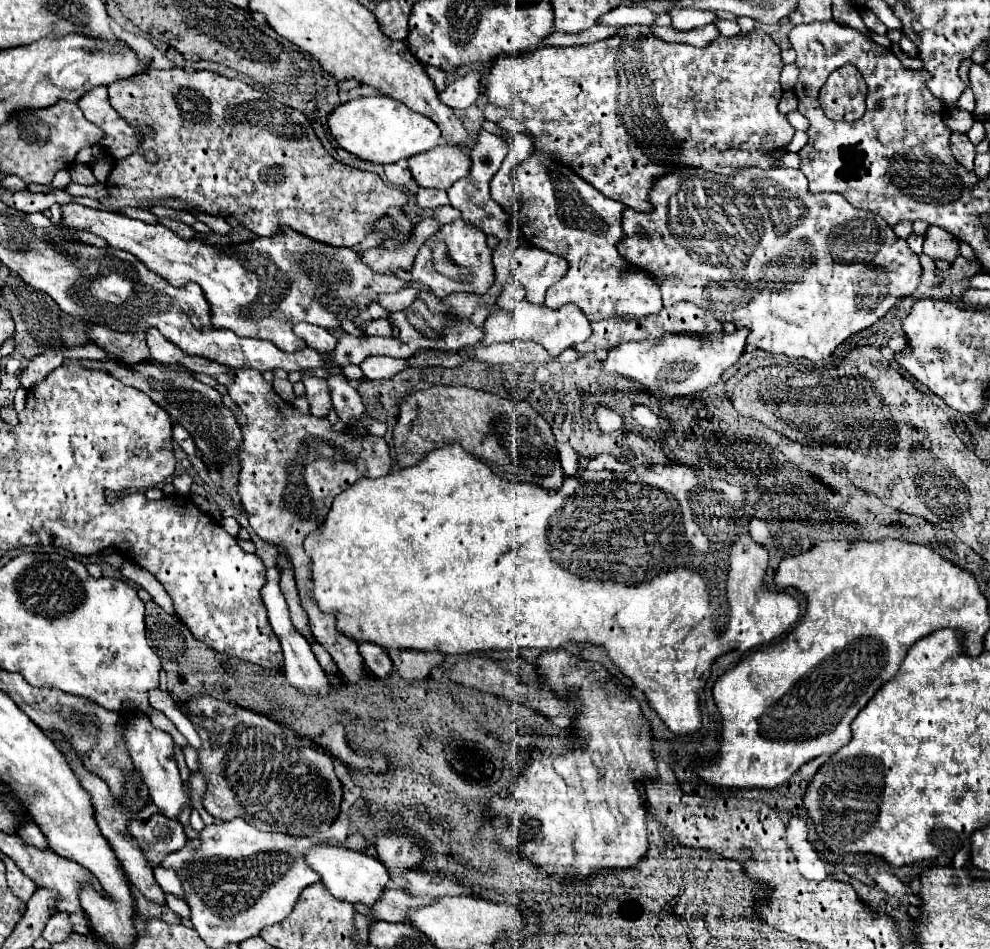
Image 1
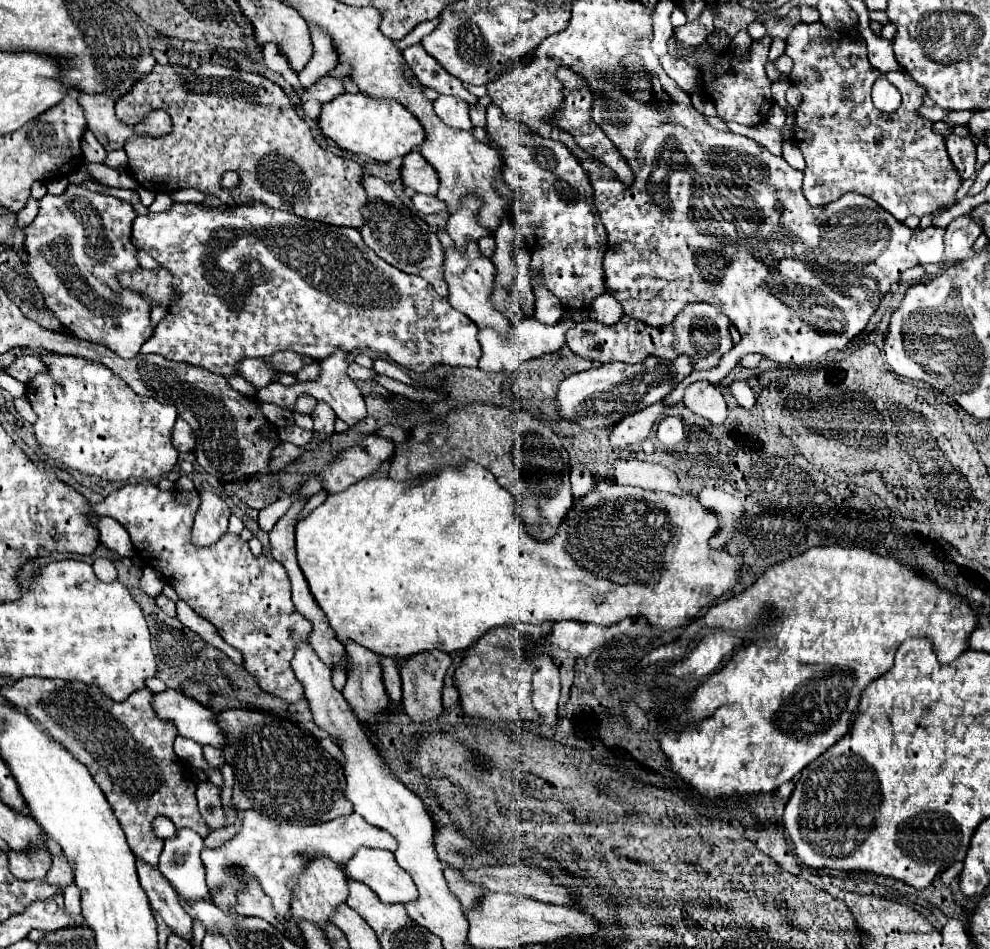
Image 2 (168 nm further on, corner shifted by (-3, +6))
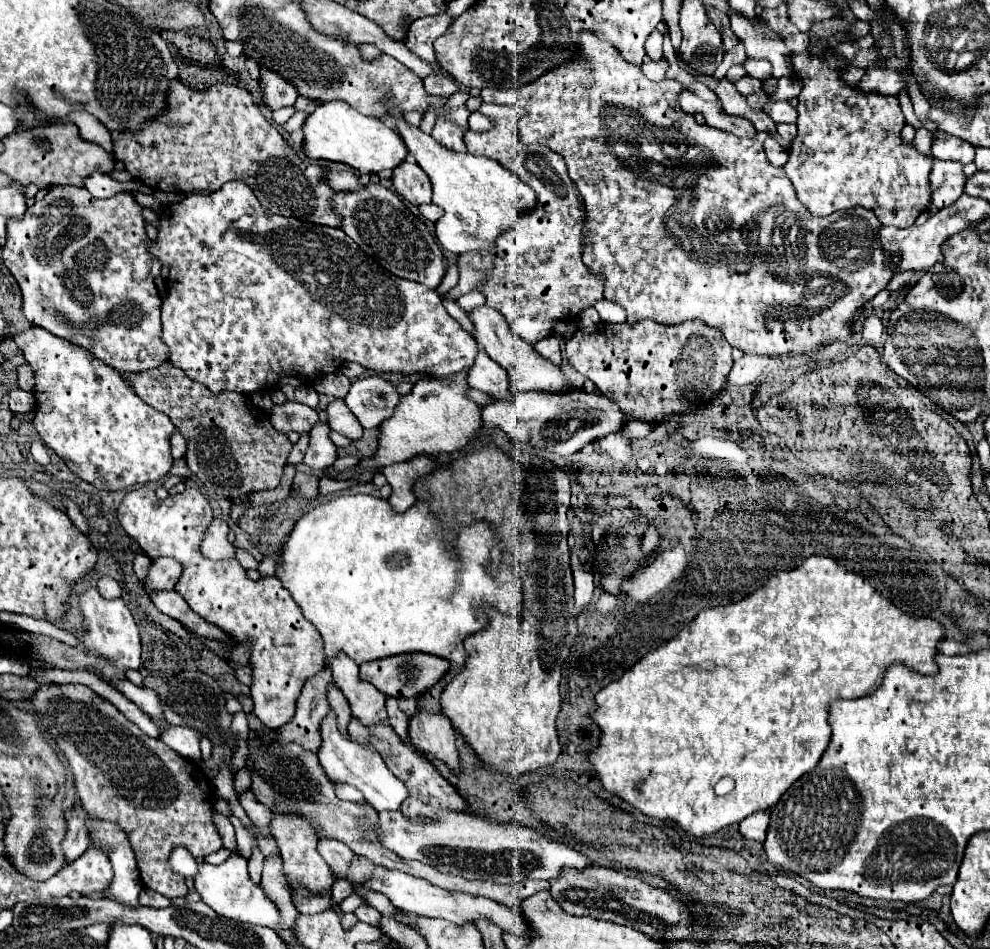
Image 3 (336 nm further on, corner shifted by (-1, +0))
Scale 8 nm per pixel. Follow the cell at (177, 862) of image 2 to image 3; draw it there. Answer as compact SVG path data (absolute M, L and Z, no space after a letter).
M173 846L171 854L169 854L169 868L177 874L181 874L183 878L195 878L197 872L197 860L193 858L193 854L189 854L189 850L185 846Z

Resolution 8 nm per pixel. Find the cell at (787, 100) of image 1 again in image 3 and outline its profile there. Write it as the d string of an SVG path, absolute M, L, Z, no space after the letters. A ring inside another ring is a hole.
M583 30L579 34L579 44L573 50L573 56L571 56L569 62L545 72L537 80L523 84L523 86L513 86L509 90L483 88L481 98L483 98L483 102L491 102L491 104L523 108L527 114L519 120L521 142L545 144L565 158L569 176L577 184L577 188L583 196L587 214L591 218L589 230L585 230L587 238L585 238L583 262L589 266L589 270L595 276L599 276L599 274L603 276L605 300L621 304L627 312L627 322L639 322L639 320L651 318L659 324L675 326L677 322L697 318L697 320L703 320L709 326L719 328L725 334L725 338L731 342L731 346L737 346L743 352L761 354L761 356L781 356L781 354L809 354L811 356L815 352L821 352L823 344L829 342L829 340L847 340L853 334L851 328L853 328L853 322L859 316L861 308L869 300L873 300L879 290L887 288L887 284L891 282L891 278L895 274L893 266L897 266L897 260L899 260L899 256L883 250L881 238L879 238L881 222L875 216L875 212L871 208L865 208L865 206L853 206L853 208L841 210L839 216L833 214L829 218L813 218L805 210L805 206L801 206L801 202L797 202L793 184L789 182L785 170L775 168L767 160L767 156L763 152L763 140L761 138L757 138L757 140L739 138L739 136L729 134L725 130L699 124L691 114L681 110L681 106L679 106L681 92L683 92L683 86L675 78L663 78L661 82L651 82L649 78L645 78L641 64L627 62L611 42L603 42L603 40L597 38L597 34ZM691 182L693 182L693 204L691 204ZM769 206L775 206L775 210L779 214L789 216L787 220L793 220L793 224L791 226L779 226L781 222L777 222L777 220L783 220L783 218L775 216L775 226L771 226L771 228L765 226L765 220L761 218L761 214ZM785 230L793 230L793 238L789 238L789 234L785 234ZM769 266L771 266L771 270L769 270ZM797 276L801 276L801 280L785 280L785 278L797 278ZM813 276L831 278L829 294L825 294L825 288L811 288L809 286L811 280L807 280L807 278L813 278ZM827 298L829 298L829 302L827 302Z

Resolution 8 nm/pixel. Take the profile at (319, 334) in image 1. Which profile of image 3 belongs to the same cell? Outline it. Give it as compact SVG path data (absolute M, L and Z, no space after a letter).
M341 400L331 402L327 406L327 416L329 416L327 422L329 422L331 430L335 430L335 432L339 432L339 434L343 434L343 436L347 436L351 440L361 438L363 428L361 428L359 420L353 416L353 412L347 408L345 402L341 402Z

